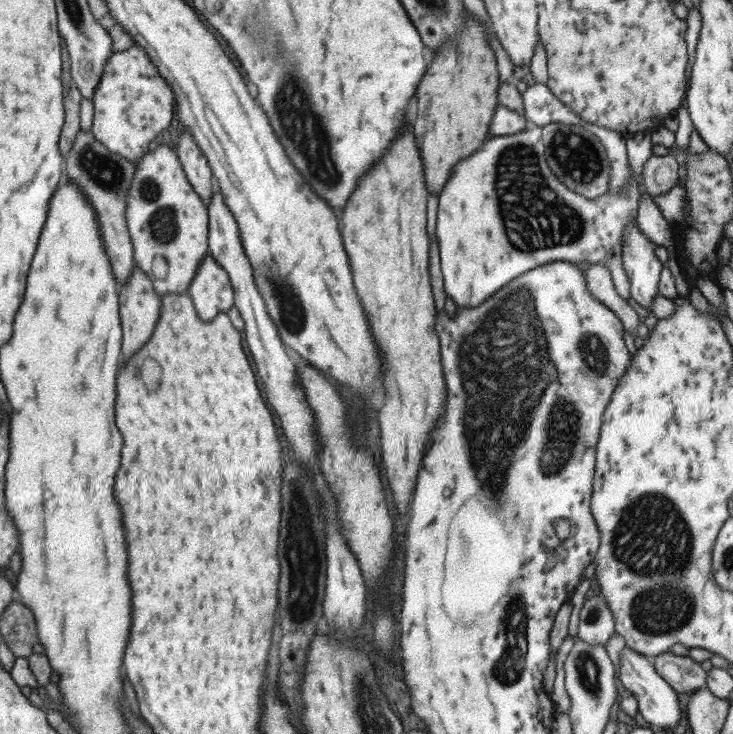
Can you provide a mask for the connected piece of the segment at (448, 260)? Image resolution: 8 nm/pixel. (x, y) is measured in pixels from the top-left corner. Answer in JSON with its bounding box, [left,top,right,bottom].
[434,125,640,308]

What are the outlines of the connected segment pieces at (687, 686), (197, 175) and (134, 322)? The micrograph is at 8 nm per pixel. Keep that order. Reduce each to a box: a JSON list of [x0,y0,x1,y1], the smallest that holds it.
[[650,652,706,694],[175,132,214,207],[118,264,160,369]]

